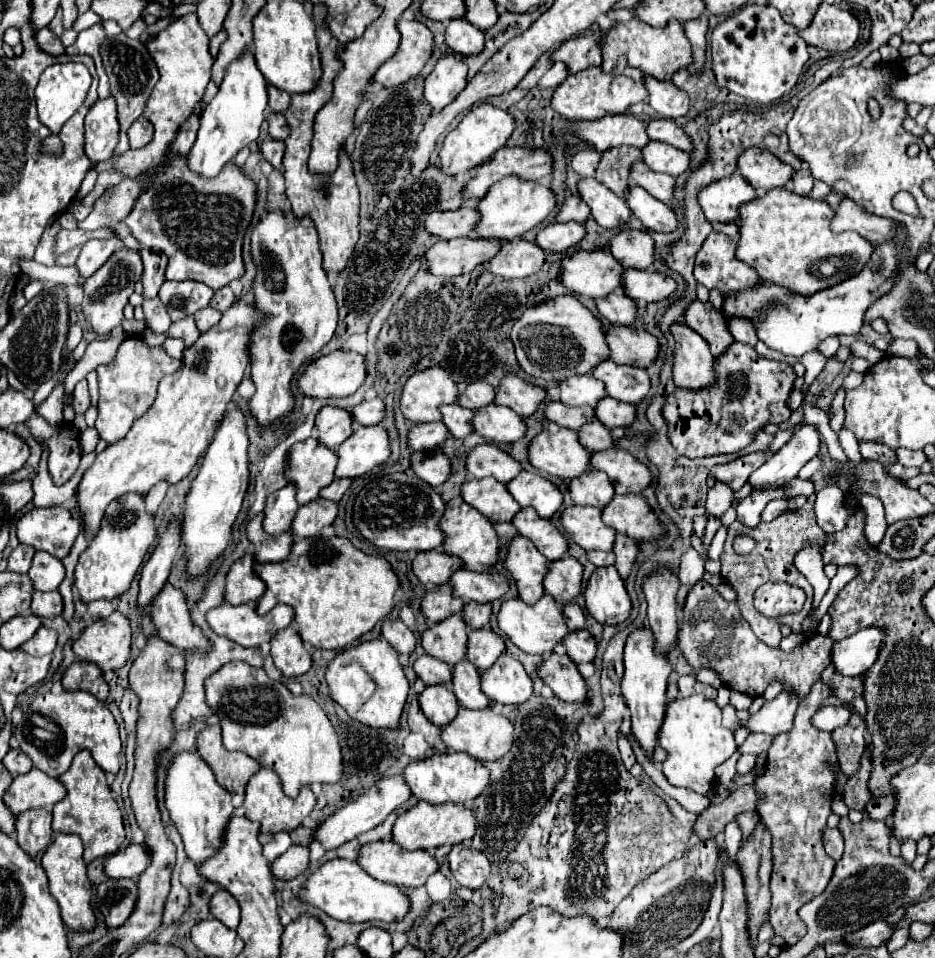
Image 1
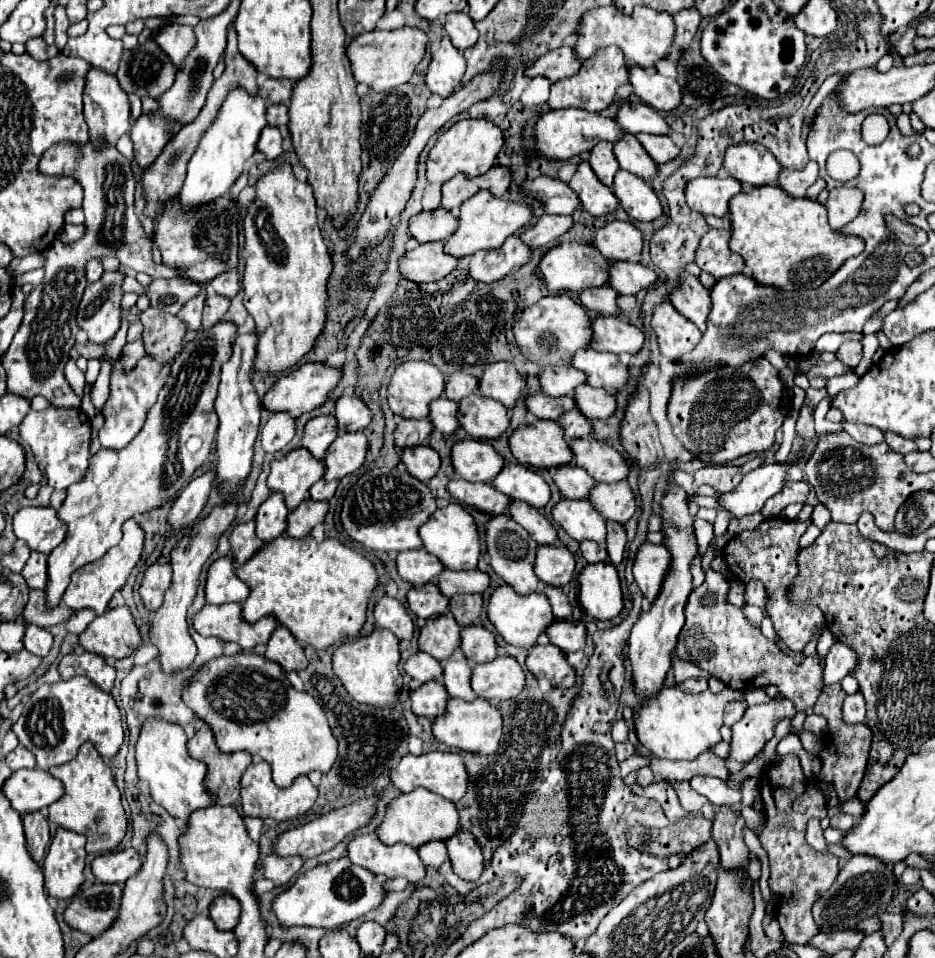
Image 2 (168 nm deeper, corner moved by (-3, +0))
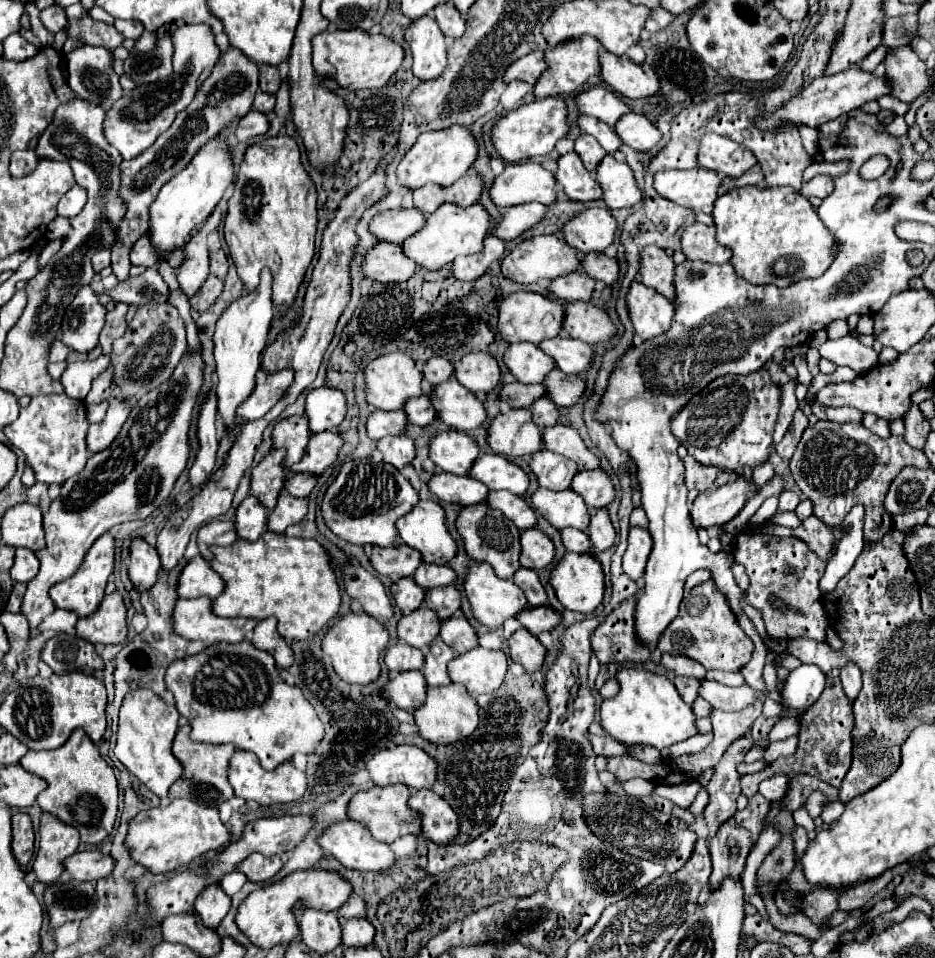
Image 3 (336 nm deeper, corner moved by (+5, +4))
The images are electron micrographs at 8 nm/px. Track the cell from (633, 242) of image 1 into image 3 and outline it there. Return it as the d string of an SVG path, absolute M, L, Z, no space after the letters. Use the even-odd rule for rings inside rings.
M591 208L577 214L563 228L565 242L569 242L579 252L605 252L617 232L617 220L607 208Z

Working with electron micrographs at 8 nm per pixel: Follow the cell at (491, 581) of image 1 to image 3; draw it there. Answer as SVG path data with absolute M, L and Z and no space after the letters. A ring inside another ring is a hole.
M421 564L415 574L413 574L415 582L425 588L425 590L431 590L431 588L441 588L441 586L449 586L449 584L455 584L457 580L457 572L449 566L433 566L433 564Z

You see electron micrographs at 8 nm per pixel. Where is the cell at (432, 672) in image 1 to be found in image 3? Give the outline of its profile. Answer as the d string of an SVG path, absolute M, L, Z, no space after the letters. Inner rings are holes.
M407 644L391 646L385 654L385 664L391 672L405 672L405 670L421 670L425 658L419 648L411 648Z

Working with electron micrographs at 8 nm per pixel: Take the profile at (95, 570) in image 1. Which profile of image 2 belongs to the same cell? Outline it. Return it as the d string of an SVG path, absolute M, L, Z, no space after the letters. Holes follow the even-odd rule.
M131 518L123 524L123 538L121 542L109 550L109 554L105 554L103 558L99 558L97 562L91 562L87 566L83 566L81 570L77 570L73 576L71 576L71 584L69 588L65 590L63 594L63 600L65 604L71 608L71 610L81 610L81 608L91 608L97 616L105 612L111 596L123 588L123 584L127 582L131 570L135 568L135 564L139 562L139 556L141 556L141 550L143 550L143 530L141 526Z

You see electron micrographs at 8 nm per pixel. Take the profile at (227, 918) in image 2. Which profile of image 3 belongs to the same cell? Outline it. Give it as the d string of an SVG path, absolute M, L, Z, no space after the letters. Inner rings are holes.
M217 884L207 886L207 890L203 890L195 900L195 912L201 916L203 924L213 930L221 924L229 908L231 908L231 900Z

